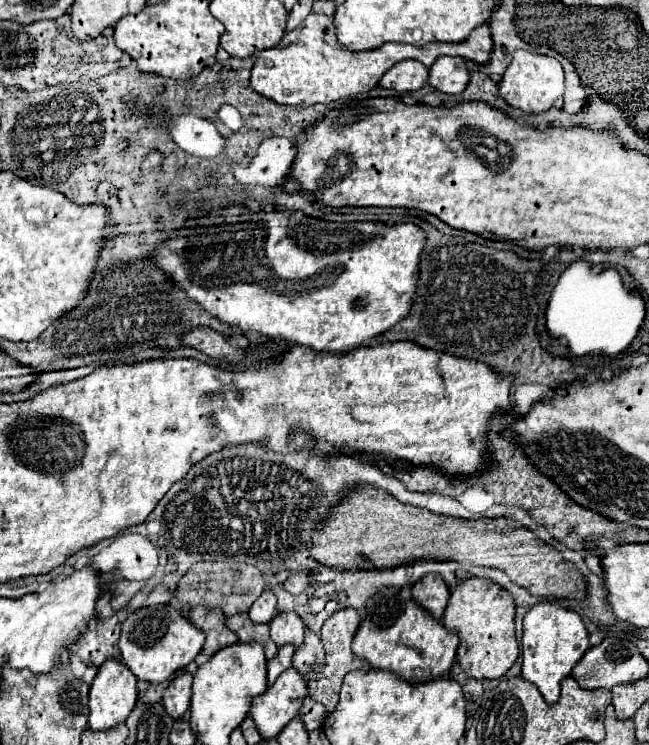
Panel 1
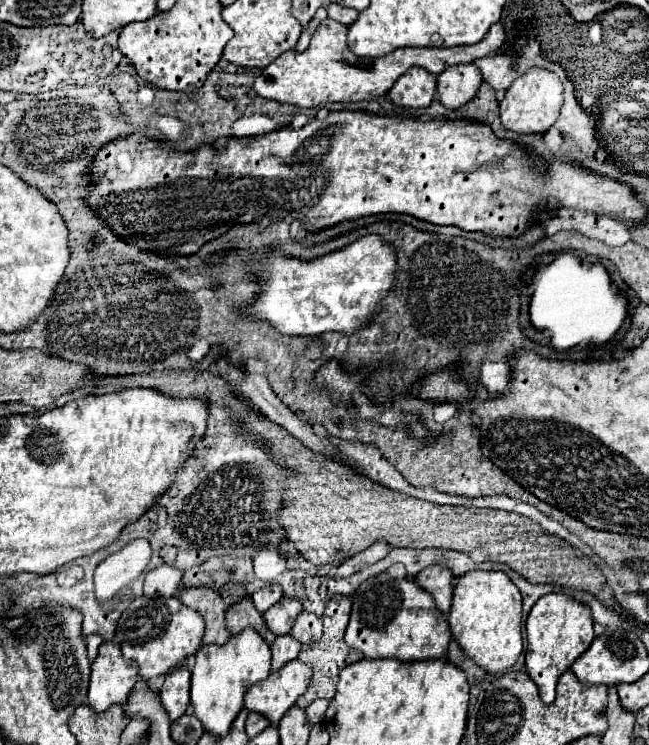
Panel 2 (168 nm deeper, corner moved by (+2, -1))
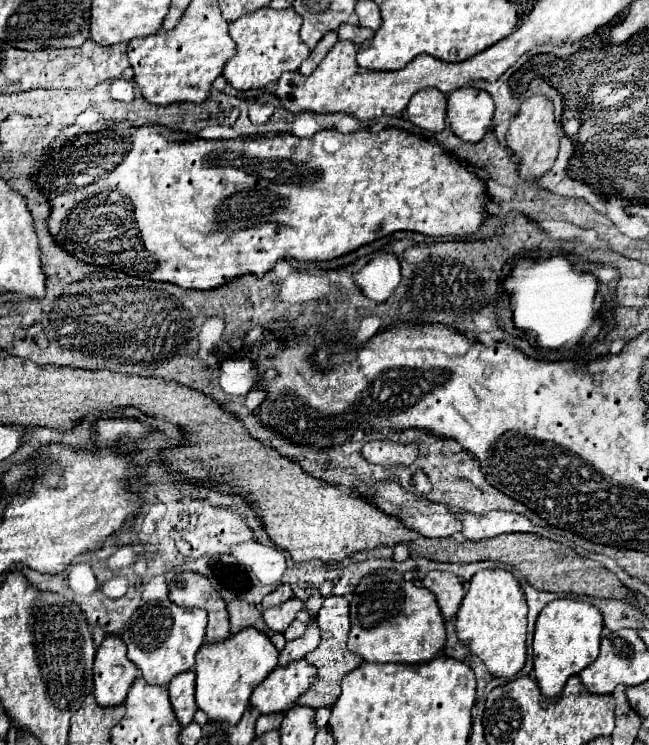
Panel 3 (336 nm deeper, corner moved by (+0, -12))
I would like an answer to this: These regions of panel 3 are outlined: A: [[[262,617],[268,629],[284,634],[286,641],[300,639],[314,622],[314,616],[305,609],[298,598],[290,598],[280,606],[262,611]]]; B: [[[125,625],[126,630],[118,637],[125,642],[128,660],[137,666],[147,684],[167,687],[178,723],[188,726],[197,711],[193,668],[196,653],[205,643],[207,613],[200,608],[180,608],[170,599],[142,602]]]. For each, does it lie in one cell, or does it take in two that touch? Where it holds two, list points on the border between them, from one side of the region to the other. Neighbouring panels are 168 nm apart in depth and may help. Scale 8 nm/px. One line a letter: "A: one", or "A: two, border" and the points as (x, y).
A: two, border (304, 609), (292, 621), (282, 632)
B: two, border (192, 670), (187, 669), (178, 673), (167, 686)

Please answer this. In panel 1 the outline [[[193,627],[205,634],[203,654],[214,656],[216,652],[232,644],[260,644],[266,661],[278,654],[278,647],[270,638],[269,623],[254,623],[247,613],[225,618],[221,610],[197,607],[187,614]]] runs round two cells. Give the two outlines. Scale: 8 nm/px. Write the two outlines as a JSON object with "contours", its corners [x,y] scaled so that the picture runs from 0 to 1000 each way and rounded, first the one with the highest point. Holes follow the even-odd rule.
{"contours":[[[[313,815],[294,816],[288,827],[297,842],[316,851],[311,875],[317,881],[330,881],[347,867],[367,863],[365,851],[350,843],[347,838],[350,831],[341,819],[322,819],[322,816]]],[[[381,823],[362,824],[347,832],[351,844],[365,851],[368,862],[374,864],[401,864],[407,871],[410,887],[428,878],[428,868],[416,856],[414,836],[391,836]]]]}

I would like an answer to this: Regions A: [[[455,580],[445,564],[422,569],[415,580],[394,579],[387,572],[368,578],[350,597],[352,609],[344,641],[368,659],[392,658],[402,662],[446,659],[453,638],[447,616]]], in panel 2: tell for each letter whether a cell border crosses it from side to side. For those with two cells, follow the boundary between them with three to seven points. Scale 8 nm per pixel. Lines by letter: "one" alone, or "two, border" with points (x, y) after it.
A: two, border (414, 581), (433, 597), (434, 603), (446, 616)

